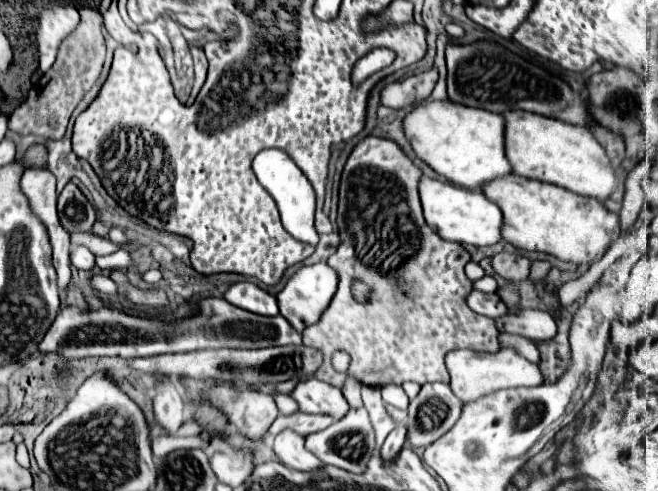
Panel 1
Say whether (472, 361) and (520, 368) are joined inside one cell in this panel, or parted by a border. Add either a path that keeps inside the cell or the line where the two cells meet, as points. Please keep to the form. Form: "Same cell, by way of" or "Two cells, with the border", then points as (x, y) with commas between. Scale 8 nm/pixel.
Same cell, by way of (496, 368)

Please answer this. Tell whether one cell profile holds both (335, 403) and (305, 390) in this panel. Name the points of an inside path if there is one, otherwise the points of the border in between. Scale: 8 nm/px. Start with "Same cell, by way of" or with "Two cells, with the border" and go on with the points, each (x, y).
Same cell, by way of (330, 398)

